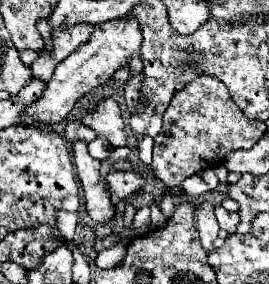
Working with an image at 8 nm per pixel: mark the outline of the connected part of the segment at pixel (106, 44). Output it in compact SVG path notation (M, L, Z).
M118 18L118 20L108 20L104 24L98 24L90 40L56 66L54 76L46 84L42 96L26 110L26 126L36 126L38 122L58 124L66 120L76 100L88 94L90 90L94 90L96 86L106 84L108 78L118 68L128 66L130 58L140 52L140 44L142 44L142 32L132 18Z

